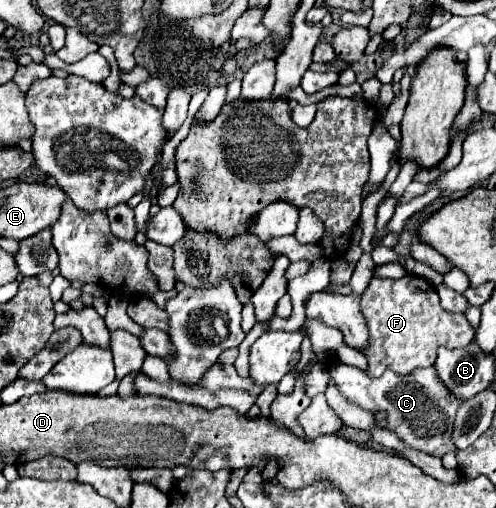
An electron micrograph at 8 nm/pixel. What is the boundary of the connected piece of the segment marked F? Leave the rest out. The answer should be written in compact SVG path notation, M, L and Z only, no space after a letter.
M412 273L402 279L374 277L360 297L360 311L370 333L368 345L362 351L368 359L368 377L380 377L384 369L404 375L416 367L430 367L436 361L438 347L464 347L476 333L464 315L448 313L440 307L436 287L430 281Z

